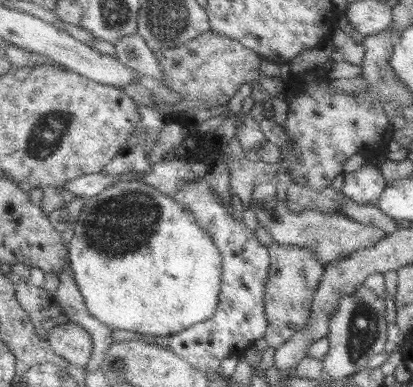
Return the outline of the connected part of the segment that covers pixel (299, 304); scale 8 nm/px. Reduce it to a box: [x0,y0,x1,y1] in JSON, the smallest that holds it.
[266,244,327,349]

